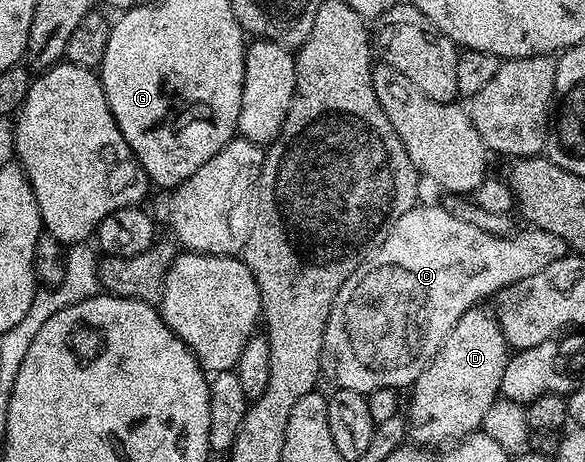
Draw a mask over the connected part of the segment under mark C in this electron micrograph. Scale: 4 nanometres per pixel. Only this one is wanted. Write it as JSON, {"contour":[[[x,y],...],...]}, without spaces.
{"contour":[[[417,204],[413,206],[410,212],[406,212],[406,216],[402,216],[392,225],[392,229],[388,231],[384,243],[372,251],[361,266],[342,284],[342,288],[330,308],[330,316],[326,320],[326,332],[324,333],[324,343],[322,344],[322,360],[320,361],[323,377],[325,379],[329,378],[333,382],[331,384],[333,387],[342,390],[353,390],[365,396],[378,388],[400,390],[401,388],[411,387],[417,376],[432,363],[434,356],[442,348],[450,328],[454,328],[454,324],[458,324],[458,320],[464,313],[473,309],[479,303],[476,301],[483,294],[495,295],[512,282],[526,280],[526,276],[534,276],[538,272],[550,268],[550,264],[554,264],[554,260],[562,260],[569,253],[568,245],[558,236],[554,236],[554,232],[535,228],[524,229],[528,230],[517,229],[511,236],[494,236],[490,232],[484,232],[482,228],[474,228],[474,224],[466,224],[466,220],[458,220],[458,216],[454,216],[449,210],[445,210],[443,205],[423,206],[423,204]]]}

